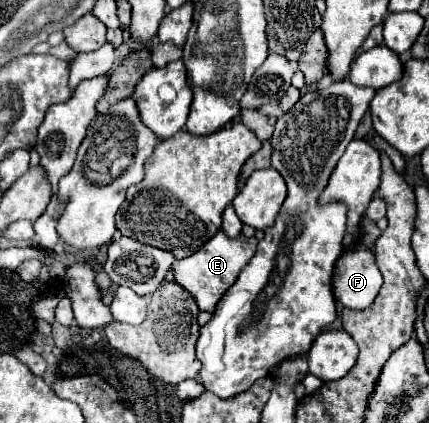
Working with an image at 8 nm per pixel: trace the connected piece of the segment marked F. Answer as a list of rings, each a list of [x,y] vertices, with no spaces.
[[[362,241],[348,247],[336,261],[332,291],[334,297],[350,309],[366,309],[382,287],[382,273],[376,267],[374,251]]]

